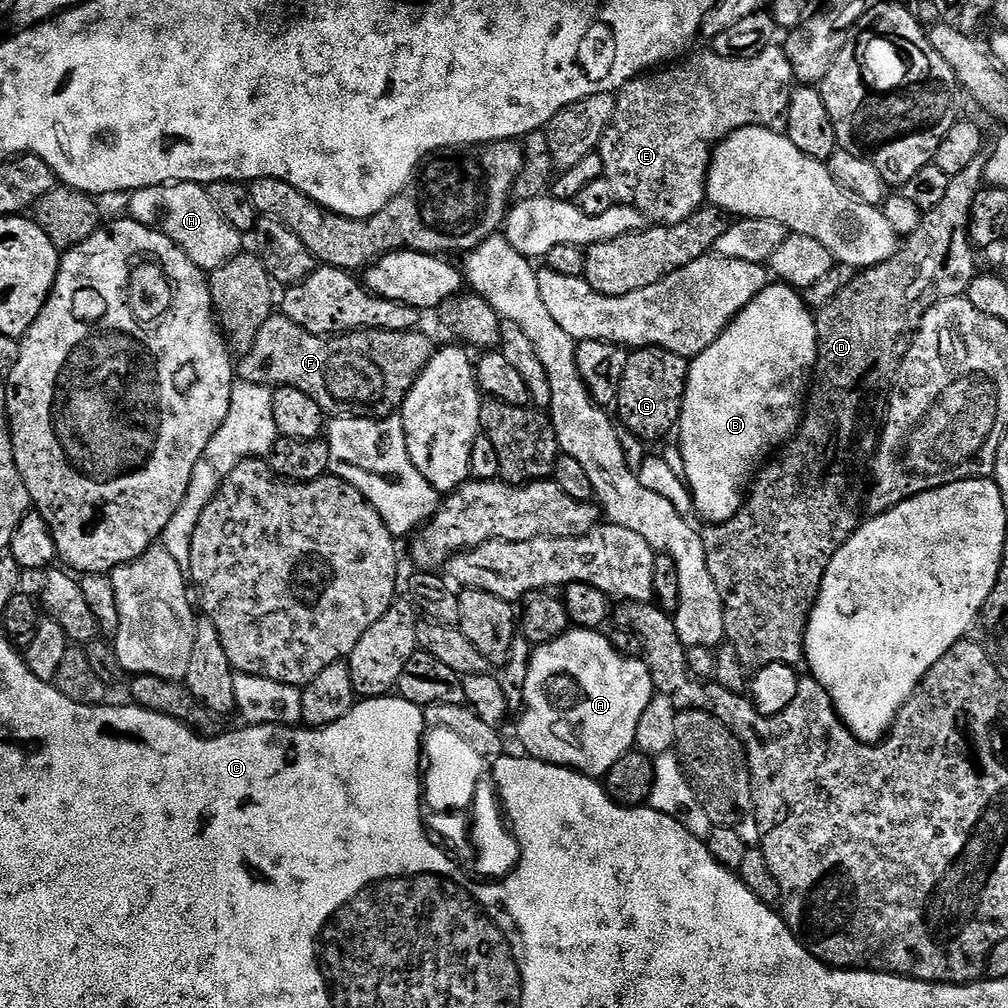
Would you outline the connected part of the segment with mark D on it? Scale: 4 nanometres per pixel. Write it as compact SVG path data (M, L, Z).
M970 162L970 166L966 166L966 170L962 170L962 174L951 177L945 198L942 199L942 202L939 202L938 206L934 206L933 209L923 213L918 230L914 230L914 234L903 241L902 246L897 248L896 253L889 260L875 264L872 268L857 271L853 275L850 286L846 286L846 290L842 290L826 307L815 313L816 367L810 381L810 391L806 397L806 407L800 421L800 428L797 430L795 437L779 449L775 459L765 463L759 469L744 504L736 511L734 518L730 518L721 524L705 527L706 530L703 529L706 566L709 567L710 577L713 578L714 585L720 591L721 602L724 607L724 634L727 643L732 643L732 648L736 651L741 666L749 668L749 673L754 674L766 666L774 666L775 664L796 666L804 660L804 635L808 629L808 615L811 614L812 608L816 604L816 599L820 593L820 584L824 581L824 575L834 558L834 554L838 554L838 550L855 534L856 529L862 523L862 515L860 516L860 508L862 512L862 492L860 496L855 482L852 481L852 471L860 464L860 456L856 453L856 447L860 444L860 420L877 420L877 422L880 422L885 419L890 399L889 393L891 393L892 386L896 382L896 375L900 372L902 362L910 350L912 337L920 329L922 318L941 300L961 299L967 293L970 282L977 276L976 255L978 255L978 252L971 237L968 236L968 227L970 226L970 208L974 206L974 198L979 194L981 188L985 187L985 184L984 173L980 171L980 164Z

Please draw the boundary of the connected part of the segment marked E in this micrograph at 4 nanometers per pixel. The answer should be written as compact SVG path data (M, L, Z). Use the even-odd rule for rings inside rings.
M773 42L755 54L731 55L719 56L716 52L689 55L671 66L637 75L615 93L614 118L600 140L598 151L604 167L603 179L610 182L619 203L638 209L645 218L660 226L686 222L686 218L705 207L708 168L716 145L739 128L776 128L785 123L794 77L783 47Z

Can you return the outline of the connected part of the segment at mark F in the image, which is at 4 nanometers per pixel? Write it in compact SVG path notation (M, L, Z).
M273 314L258 330L254 346L239 357L238 376L245 384L297 388L310 394L329 417L365 416L381 420L403 409L404 399L430 362L434 345L420 330L383 332L369 328L338 336L315 336L282 314Z

